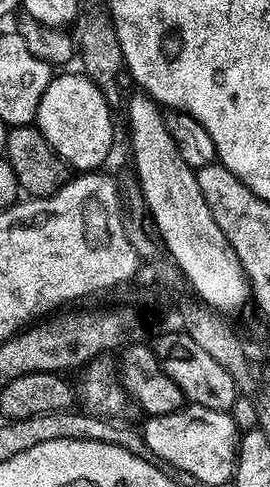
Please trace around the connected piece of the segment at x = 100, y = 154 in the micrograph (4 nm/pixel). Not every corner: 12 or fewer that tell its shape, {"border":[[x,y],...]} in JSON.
{"border":[[85,73],[47,84],[35,125],[77,172],[113,150],[113,116]]}

